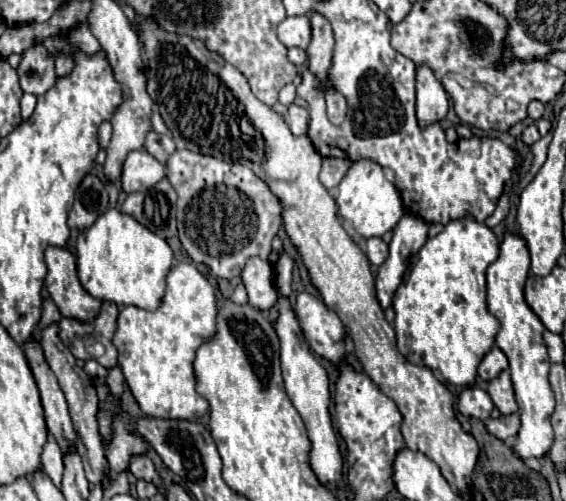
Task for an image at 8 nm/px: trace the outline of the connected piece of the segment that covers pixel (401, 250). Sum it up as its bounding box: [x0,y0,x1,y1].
[376,215,428,309]

